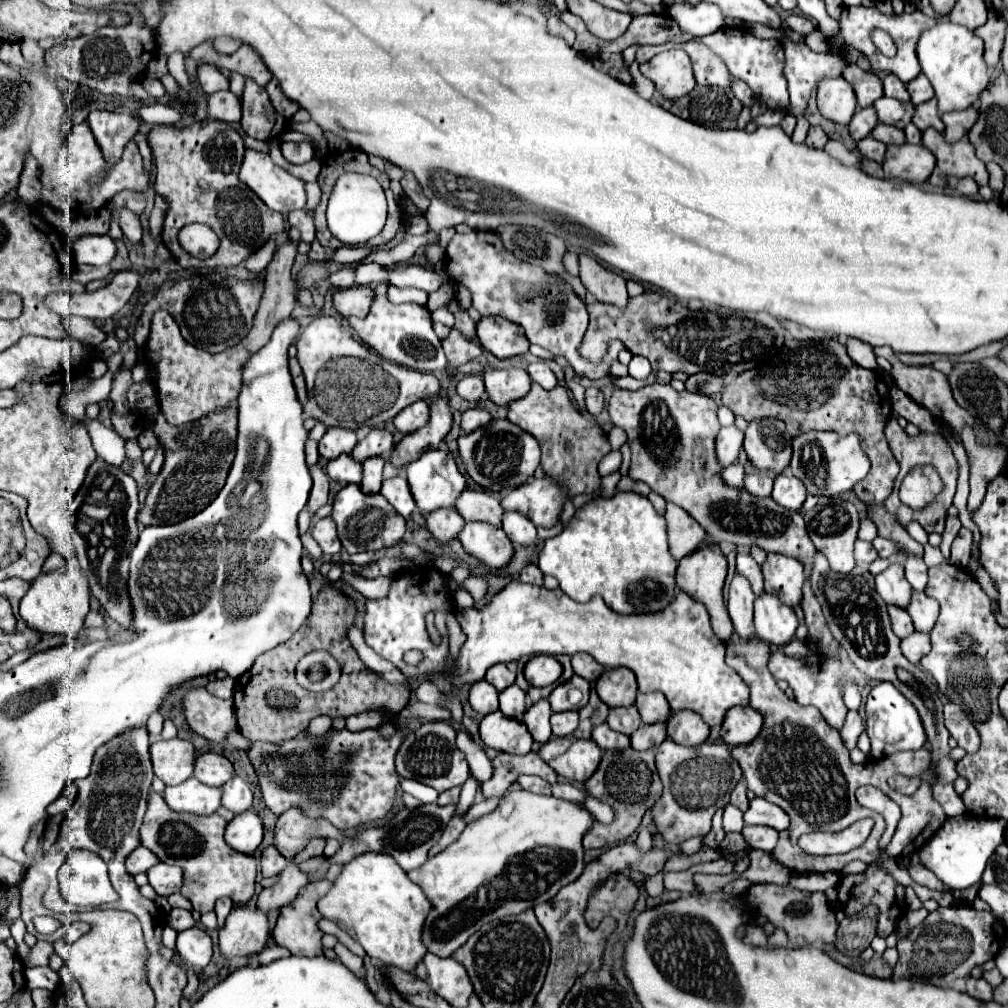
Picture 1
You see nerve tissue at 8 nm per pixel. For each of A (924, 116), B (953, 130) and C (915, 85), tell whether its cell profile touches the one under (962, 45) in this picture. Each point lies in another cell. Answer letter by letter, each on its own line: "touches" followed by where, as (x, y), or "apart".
A: touches (937, 105)
B: touches (958, 110)
C: touches (929, 82)

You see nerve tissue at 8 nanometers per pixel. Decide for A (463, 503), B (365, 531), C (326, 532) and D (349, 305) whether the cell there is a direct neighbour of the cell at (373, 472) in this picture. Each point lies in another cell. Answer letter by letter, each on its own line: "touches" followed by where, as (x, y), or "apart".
A: apart
B: touches (365, 493)
C: apart
D: apart

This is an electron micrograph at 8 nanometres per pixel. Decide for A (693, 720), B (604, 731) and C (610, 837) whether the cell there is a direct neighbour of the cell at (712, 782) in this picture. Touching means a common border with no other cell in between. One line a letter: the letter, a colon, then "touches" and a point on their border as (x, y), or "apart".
A: touches (684, 744)
B: apart
C: touches (659, 778)

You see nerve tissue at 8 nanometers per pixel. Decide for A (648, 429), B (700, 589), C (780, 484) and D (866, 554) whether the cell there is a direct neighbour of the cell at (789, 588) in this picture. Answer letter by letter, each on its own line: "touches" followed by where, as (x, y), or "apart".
A: touches (791, 556)
B: apart
C: apart
D: apart

